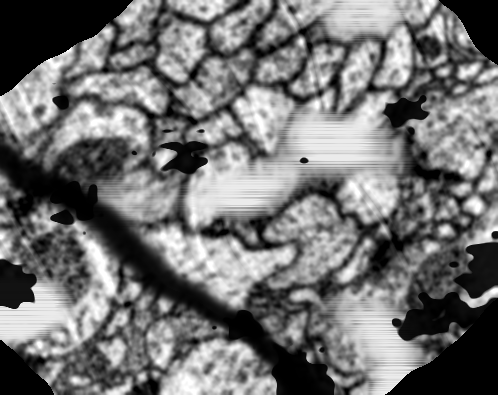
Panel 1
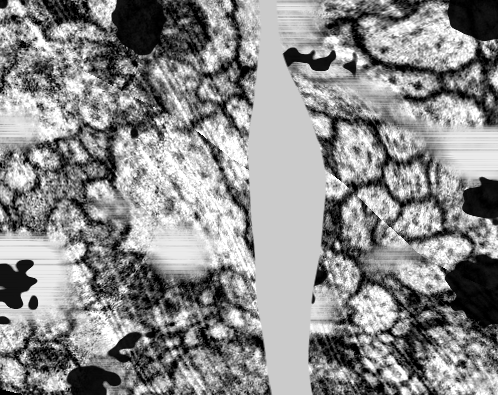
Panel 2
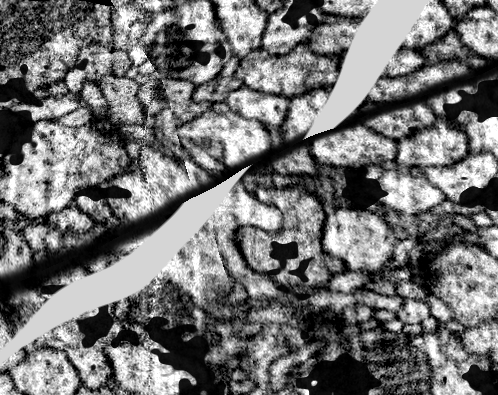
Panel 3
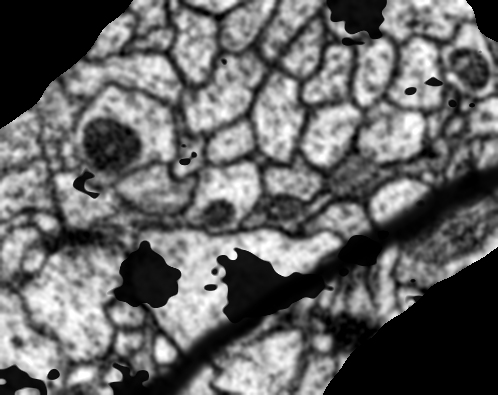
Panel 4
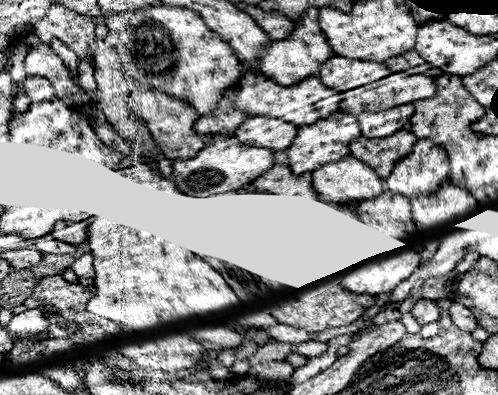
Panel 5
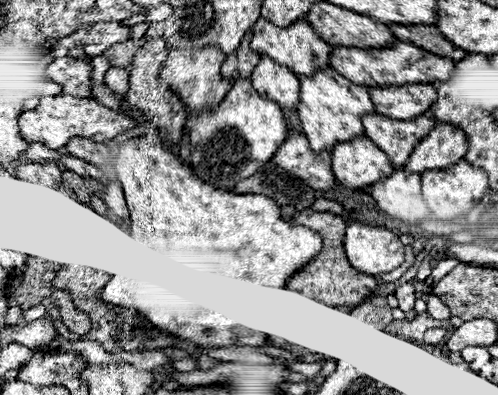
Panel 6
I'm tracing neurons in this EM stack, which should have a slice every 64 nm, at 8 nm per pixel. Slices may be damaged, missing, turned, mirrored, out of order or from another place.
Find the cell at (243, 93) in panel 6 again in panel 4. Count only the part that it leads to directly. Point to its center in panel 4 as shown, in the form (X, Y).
(224, 198)

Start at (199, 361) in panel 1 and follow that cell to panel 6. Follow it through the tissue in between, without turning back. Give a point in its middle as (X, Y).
(67, 369)

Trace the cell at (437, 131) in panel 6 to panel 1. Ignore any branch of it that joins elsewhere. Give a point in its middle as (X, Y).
(356, 71)

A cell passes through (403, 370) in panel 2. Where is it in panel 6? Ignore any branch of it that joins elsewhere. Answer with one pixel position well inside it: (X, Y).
(406, 293)

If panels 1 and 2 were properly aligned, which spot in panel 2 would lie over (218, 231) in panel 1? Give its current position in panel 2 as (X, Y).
(239, 200)

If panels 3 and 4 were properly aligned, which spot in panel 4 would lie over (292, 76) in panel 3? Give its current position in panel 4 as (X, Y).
(235, 92)

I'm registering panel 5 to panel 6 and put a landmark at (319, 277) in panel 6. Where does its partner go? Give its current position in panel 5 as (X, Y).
(307, 306)

